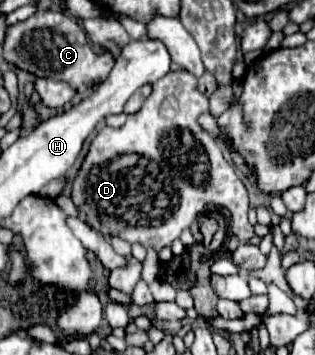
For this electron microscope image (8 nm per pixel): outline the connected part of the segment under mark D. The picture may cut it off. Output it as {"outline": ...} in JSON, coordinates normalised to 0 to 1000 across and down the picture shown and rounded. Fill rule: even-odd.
{"outline":[[[597,197],[533,203],[521,220],[508,220],[508,225],[483,242],[489,254],[483,254],[476,276],[457,287],[457,299],[451,299],[432,321],[413,321],[413,327],[406,327],[406,338],[400,338],[400,349],[394,349],[387,361],[330,355],[330,361],[311,372],[311,383],[292,394],[286,428],[279,428],[279,439],[267,445],[267,462],[260,462],[248,496],[241,496],[235,518],[229,518],[229,563],[235,563],[235,575],[241,575],[248,597],[254,597],[254,620],[267,620],[273,631],[286,631],[292,642],[305,642],[311,654],[324,654],[324,659],[337,659],[337,665],[381,665],[381,670],[406,676],[413,687],[444,682],[444,687],[463,693],[463,699],[483,693],[489,704],[508,704],[508,699],[521,699],[521,693],[540,693],[540,687],[571,665],[571,654],[578,654],[584,642],[603,642],[603,631],[616,625],[616,614],[622,614],[660,575],[698,575],[705,586],[724,586],[724,592],[730,592],[730,603],[737,603],[737,659],[743,659],[762,682],[787,682],[787,676],[806,665],[806,642],[800,642],[800,631],[787,625],[787,575],[794,575],[794,563],[787,563],[787,535],[781,535],[781,524],[768,518],[768,507],[749,496],[749,479],[717,456],[717,445],[711,445],[698,411],[686,406],[686,394],[629,349],[629,327],[648,321],[648,315],[660,315],[660,276],[629,254],[629,237],[622,237],[622,231],[629,231],[622,214],[616,214],[616,208],[597,208]],[[394,434],[438,434],[438,439],[470,445],[470,451],[362,451],[362,445],[394,439]]]}

